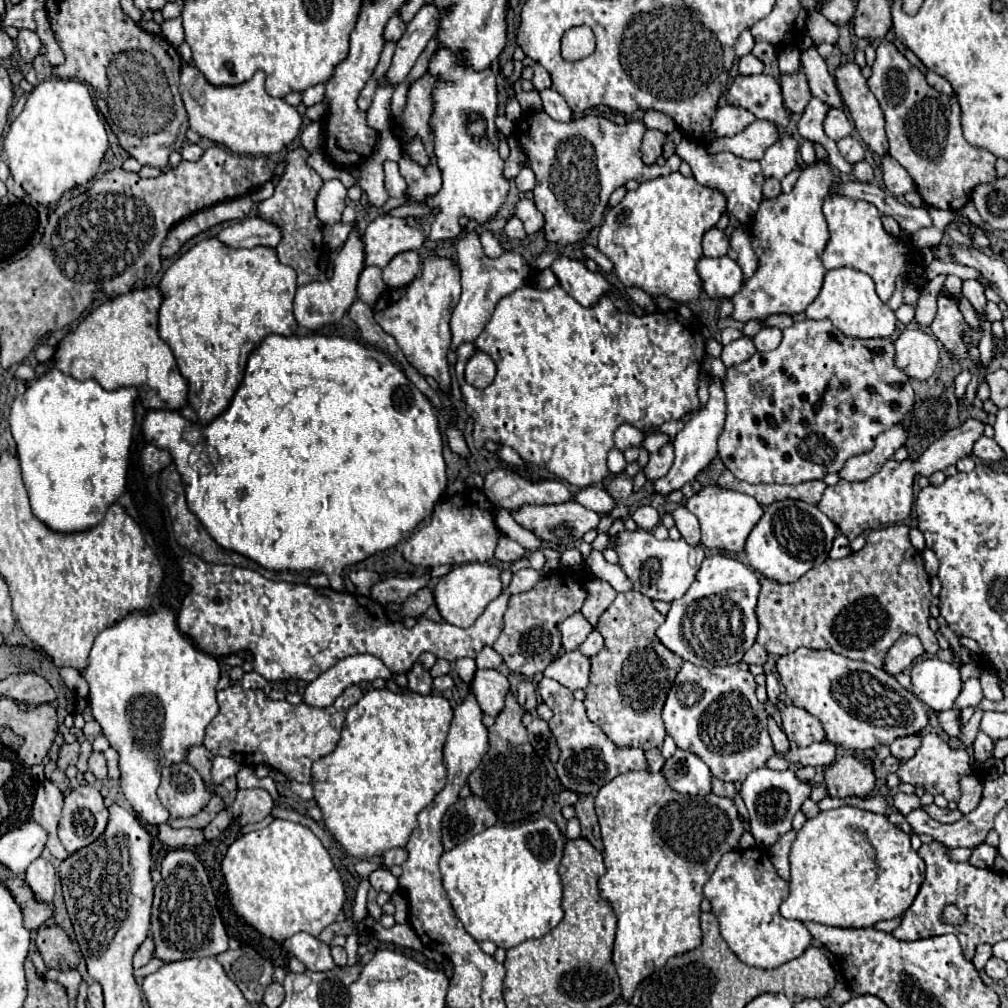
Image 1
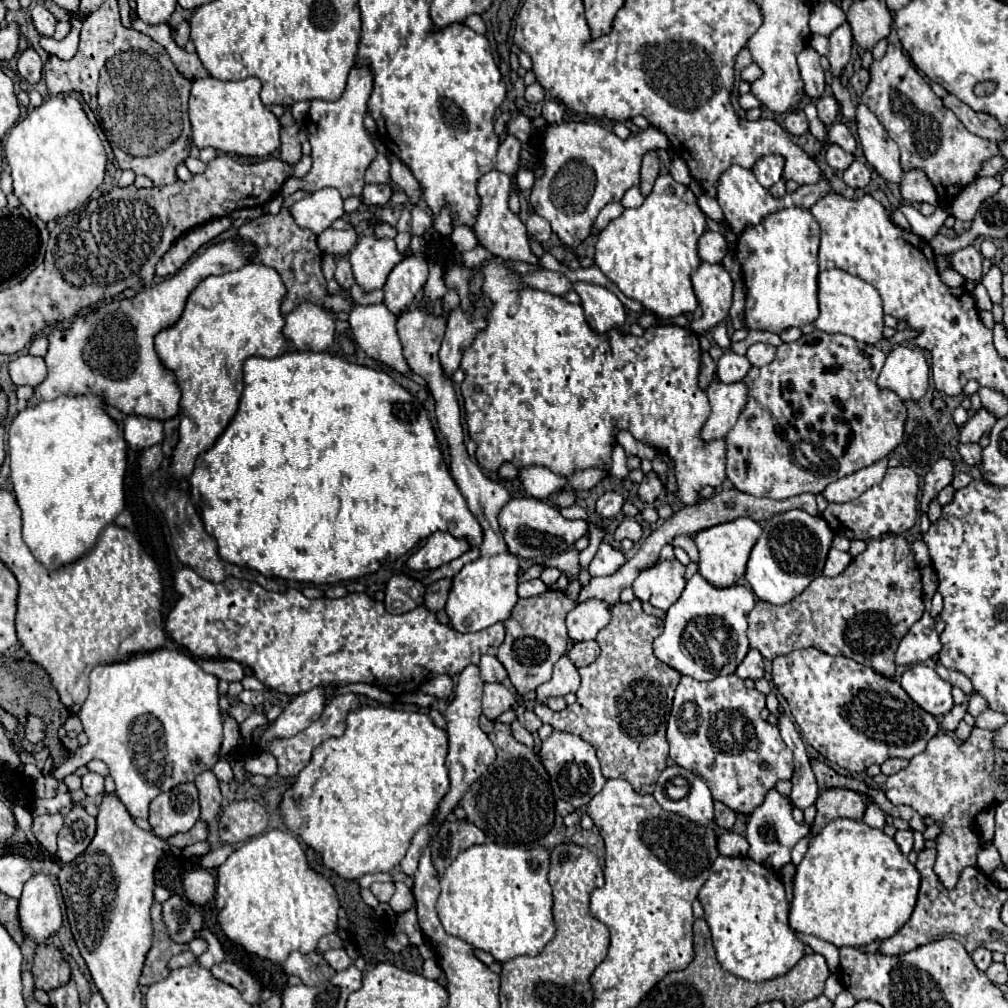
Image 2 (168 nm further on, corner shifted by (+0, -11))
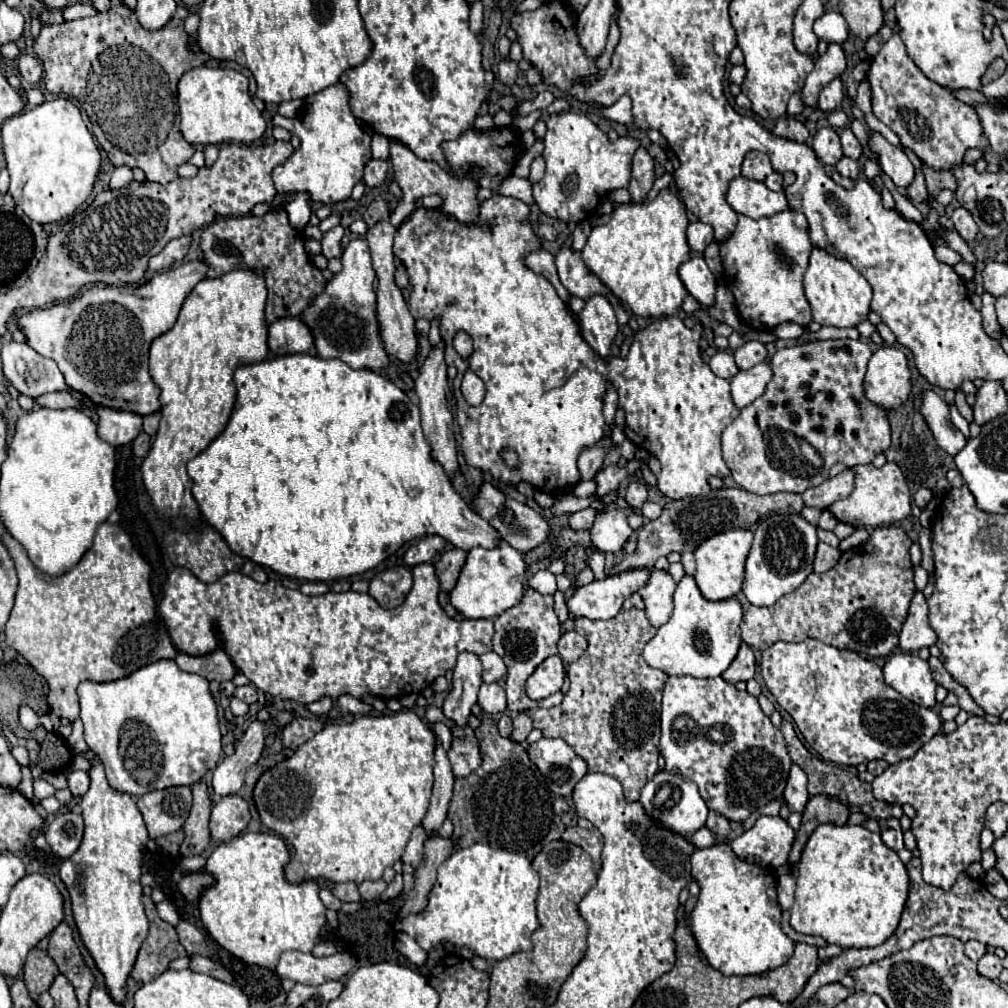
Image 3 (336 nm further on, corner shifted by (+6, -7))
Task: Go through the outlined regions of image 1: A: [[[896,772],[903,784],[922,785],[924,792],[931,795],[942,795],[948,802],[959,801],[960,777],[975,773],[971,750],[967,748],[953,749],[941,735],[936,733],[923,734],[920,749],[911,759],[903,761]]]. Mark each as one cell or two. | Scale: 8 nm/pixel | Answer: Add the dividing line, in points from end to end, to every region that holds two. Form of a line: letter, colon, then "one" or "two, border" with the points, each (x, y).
A: one

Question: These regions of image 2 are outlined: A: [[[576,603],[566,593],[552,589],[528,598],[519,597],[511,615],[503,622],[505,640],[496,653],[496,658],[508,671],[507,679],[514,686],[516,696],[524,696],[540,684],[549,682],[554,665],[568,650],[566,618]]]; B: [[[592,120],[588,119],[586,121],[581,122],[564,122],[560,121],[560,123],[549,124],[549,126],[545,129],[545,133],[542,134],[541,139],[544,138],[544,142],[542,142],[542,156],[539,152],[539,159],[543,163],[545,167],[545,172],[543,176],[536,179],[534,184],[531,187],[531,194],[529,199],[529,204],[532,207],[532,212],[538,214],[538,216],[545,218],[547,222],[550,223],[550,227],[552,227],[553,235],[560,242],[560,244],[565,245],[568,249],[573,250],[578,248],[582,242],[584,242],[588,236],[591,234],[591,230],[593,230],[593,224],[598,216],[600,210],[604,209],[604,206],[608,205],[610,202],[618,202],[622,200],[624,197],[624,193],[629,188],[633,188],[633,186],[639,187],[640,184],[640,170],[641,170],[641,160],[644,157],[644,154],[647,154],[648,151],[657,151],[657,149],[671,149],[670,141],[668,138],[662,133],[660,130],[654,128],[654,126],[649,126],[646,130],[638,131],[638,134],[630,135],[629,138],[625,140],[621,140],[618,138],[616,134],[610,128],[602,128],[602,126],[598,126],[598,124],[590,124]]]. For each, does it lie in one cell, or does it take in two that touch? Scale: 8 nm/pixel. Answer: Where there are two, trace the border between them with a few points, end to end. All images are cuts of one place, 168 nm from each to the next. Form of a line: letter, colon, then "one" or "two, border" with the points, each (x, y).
A: one
B: one

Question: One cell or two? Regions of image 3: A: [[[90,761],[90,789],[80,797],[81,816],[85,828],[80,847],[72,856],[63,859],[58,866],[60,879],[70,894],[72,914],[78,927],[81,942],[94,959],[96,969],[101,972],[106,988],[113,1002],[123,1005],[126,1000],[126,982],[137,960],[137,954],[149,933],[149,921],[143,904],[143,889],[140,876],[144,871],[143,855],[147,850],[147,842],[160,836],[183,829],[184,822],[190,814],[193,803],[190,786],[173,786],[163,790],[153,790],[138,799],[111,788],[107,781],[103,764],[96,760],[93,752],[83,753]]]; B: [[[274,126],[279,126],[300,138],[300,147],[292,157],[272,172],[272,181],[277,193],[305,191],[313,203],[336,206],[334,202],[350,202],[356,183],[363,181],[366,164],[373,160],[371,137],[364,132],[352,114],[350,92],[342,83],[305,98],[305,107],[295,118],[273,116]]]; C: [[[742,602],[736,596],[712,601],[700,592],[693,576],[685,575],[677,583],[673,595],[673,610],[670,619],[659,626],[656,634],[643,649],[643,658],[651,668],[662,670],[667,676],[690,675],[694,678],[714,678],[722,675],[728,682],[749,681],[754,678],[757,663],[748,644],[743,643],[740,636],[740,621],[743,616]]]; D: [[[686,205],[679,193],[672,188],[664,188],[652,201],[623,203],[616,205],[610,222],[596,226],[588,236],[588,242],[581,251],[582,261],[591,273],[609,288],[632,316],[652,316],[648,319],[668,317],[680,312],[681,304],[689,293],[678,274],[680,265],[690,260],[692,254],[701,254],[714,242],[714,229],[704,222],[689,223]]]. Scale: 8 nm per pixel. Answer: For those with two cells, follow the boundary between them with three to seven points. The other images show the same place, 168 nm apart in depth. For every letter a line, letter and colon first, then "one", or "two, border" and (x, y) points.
A: two, border (136, 799), (137, 809), (142, 816), (150, 838)
B: one
C: two, border (742, 642), (737, 649), (737, 653), (722, 674)
D: two, border (689, 223), (685, 229), (685, 236), (692, 253)

